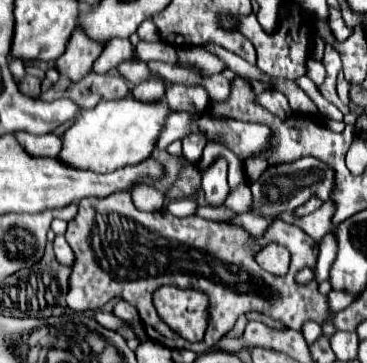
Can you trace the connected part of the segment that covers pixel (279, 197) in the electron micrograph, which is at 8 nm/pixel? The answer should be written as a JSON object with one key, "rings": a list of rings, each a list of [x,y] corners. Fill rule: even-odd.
{"rings":[[[303,157],[303,159],[285,163],[279,167],[271,167],[251,185],[251,193],[253,193],[251,211],[239,213],[233,219],[229,219],[227,223],[243,229],[251,239],[261,239],[267,233],[267,229],[279,219],[281,213],[293,211],[295,207],[303,205],[313,195],[327,201],[333,183],[335,183],[335,175],[333,175],[331,167],[327,167],[325,163],[319,163],[319,159],[315,159],[315,157]]]}

